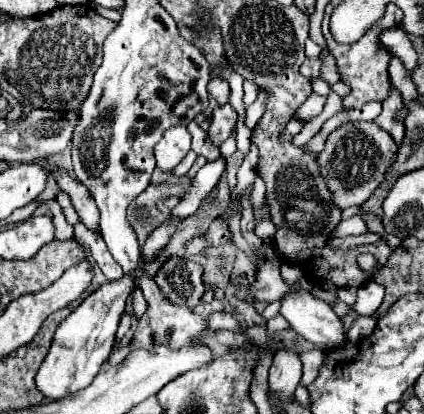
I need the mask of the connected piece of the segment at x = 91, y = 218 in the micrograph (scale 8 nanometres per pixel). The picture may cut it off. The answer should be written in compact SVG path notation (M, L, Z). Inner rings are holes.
M55 168L55 170L53 170L53 176L55 176L59 188L69 194L69 198L71 198L71 202L73 202L73 208L77 210L81 222L83 222L87 228L95 228L95 226L99 224L99 210L97 210L97 204L95 204L91 192L89 192L81 182L77 182L75 178L71 178L71 176L67 174L67 170Z

